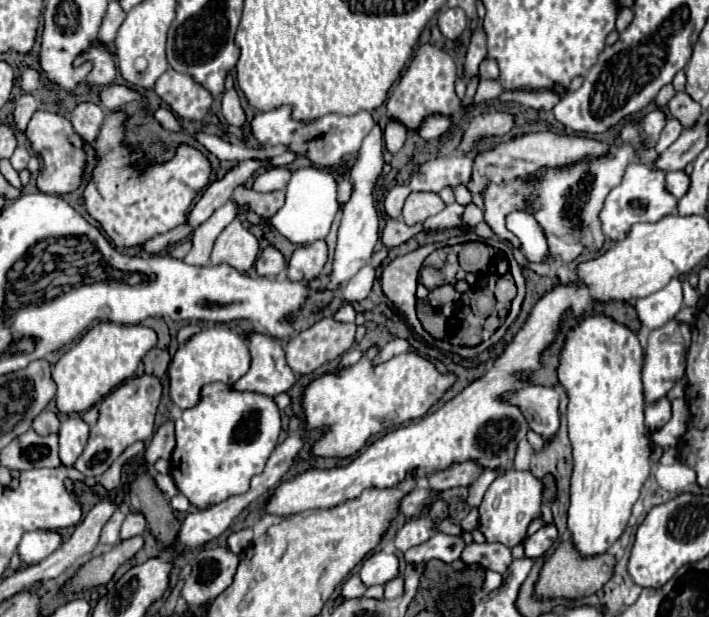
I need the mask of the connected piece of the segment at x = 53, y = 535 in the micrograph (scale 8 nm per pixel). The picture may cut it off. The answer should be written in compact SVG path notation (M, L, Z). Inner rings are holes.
M25 532L19 544L19 554L25 564L37 564L45 560L45 556L51 556L63 542L63 536L59 532Z

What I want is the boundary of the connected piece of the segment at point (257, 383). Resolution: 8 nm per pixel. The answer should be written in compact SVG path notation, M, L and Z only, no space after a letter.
M253 334L249 338L251 368L233 384L237 392L257 392L263 396L275 396L289 390L295 384L295 374L285 360L285 350L277 340L265 334Z

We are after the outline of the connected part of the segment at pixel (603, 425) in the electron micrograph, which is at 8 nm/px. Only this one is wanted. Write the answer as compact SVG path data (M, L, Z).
M583 316L579 324L567 334L561 362L559 384L567 390L567 422L569 440L573 446L573 474L571 474L571 506L569 532L579 556L593 558L605 554L609 546L621 538L631 518L631 510L641 496L641 488L649 478L653 442L643 422L643 384L641 384L643 350L637 334L627 326L617 324L607 316Z

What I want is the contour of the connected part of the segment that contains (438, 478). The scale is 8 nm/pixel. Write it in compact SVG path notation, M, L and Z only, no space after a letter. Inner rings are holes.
M463 462L463 464L455 464L449 470L437 472L429 476L429 488L435 494L441 494L445 490L451 488L459 488L459 486L469 486L477 480L477 476L483 472L481 466L477 466L475 462Z

